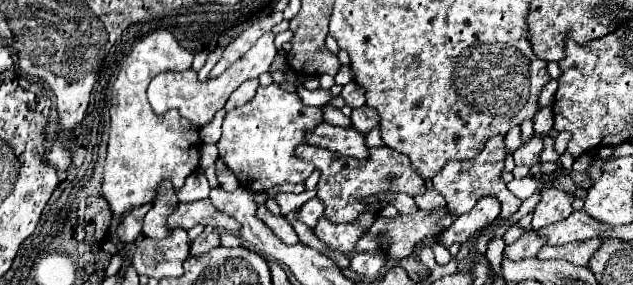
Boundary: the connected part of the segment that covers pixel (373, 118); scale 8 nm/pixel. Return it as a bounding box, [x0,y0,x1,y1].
[353,106,381,134]

